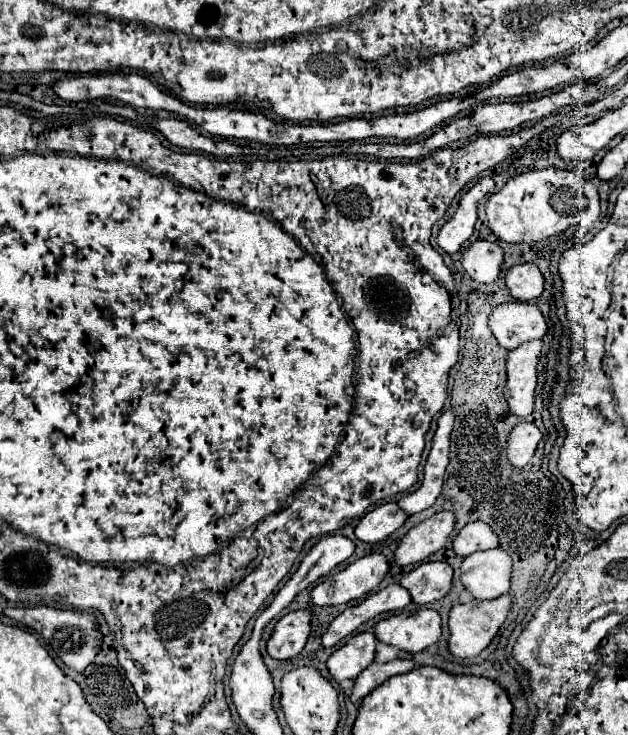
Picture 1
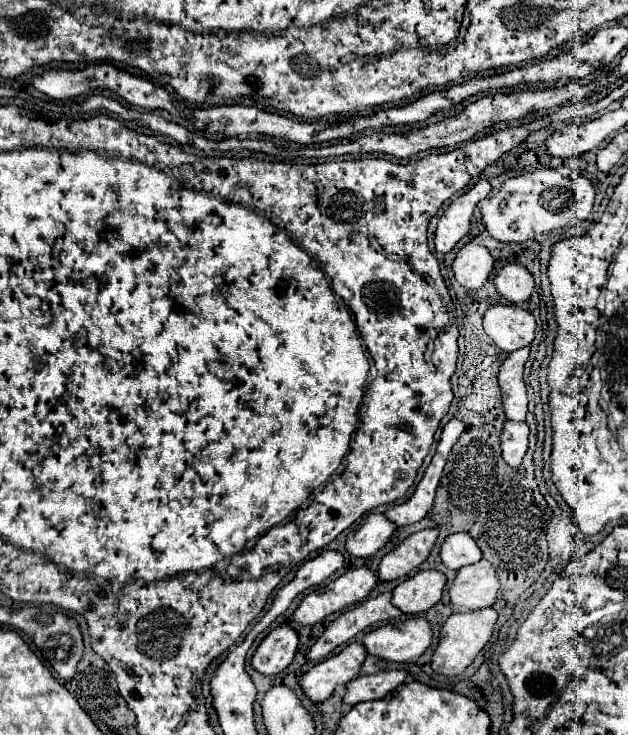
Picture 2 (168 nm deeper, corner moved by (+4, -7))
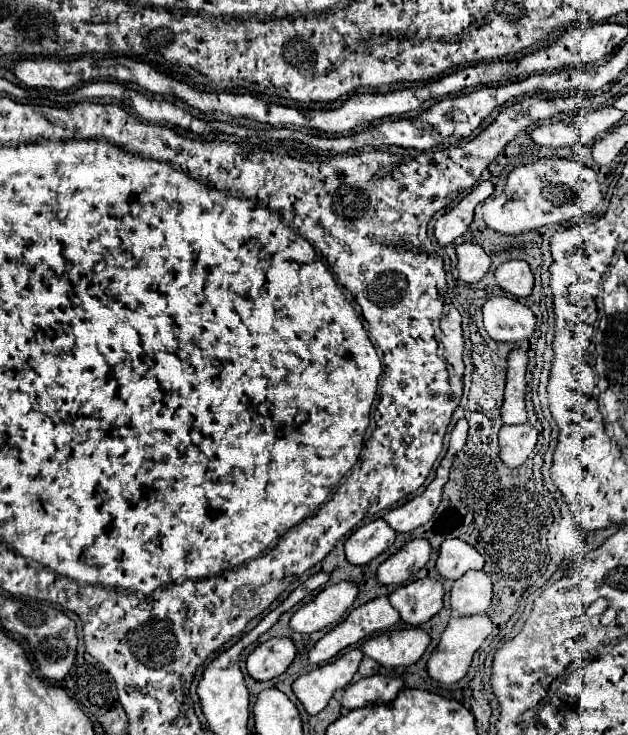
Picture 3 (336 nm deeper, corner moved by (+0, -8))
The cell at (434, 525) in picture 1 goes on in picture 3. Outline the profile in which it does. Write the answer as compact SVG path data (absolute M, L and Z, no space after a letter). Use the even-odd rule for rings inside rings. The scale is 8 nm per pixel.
M418 538L404 544L396 554L384 560L376 572L380 584L402 584L412 578L432 554L432 546L428 540Z

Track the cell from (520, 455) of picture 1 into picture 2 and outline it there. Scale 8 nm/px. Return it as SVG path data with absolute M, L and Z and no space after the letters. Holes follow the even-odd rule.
M506 421L500 433L500 449L502 457L510 467L518 467L522 463L522 457L528 451L528 425Z

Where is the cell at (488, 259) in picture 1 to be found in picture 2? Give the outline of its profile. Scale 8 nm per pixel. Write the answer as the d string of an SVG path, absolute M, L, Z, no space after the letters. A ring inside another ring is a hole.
M466 243L452 263L452 273L466 289L480 289L494 269L494 259L486 247Z

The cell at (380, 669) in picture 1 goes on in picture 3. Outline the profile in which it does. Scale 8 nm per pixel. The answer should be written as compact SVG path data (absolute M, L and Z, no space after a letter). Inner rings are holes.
M374 674L348 686L342 696L342 706L348 710L356 710L370 704L392 702L402 688L404 688L404 682L400 678Z

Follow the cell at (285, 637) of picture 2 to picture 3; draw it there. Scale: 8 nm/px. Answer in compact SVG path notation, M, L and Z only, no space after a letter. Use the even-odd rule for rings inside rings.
M272 638L254 648L248 656L246 668L254 680L272 680L280 676L294 660L296 646L292 638Z

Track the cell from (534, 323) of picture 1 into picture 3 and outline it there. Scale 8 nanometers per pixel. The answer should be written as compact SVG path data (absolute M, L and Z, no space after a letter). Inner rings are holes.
M494 296L482 306L484 328L496 342L522 342L534 334L536 316L514 298Z

